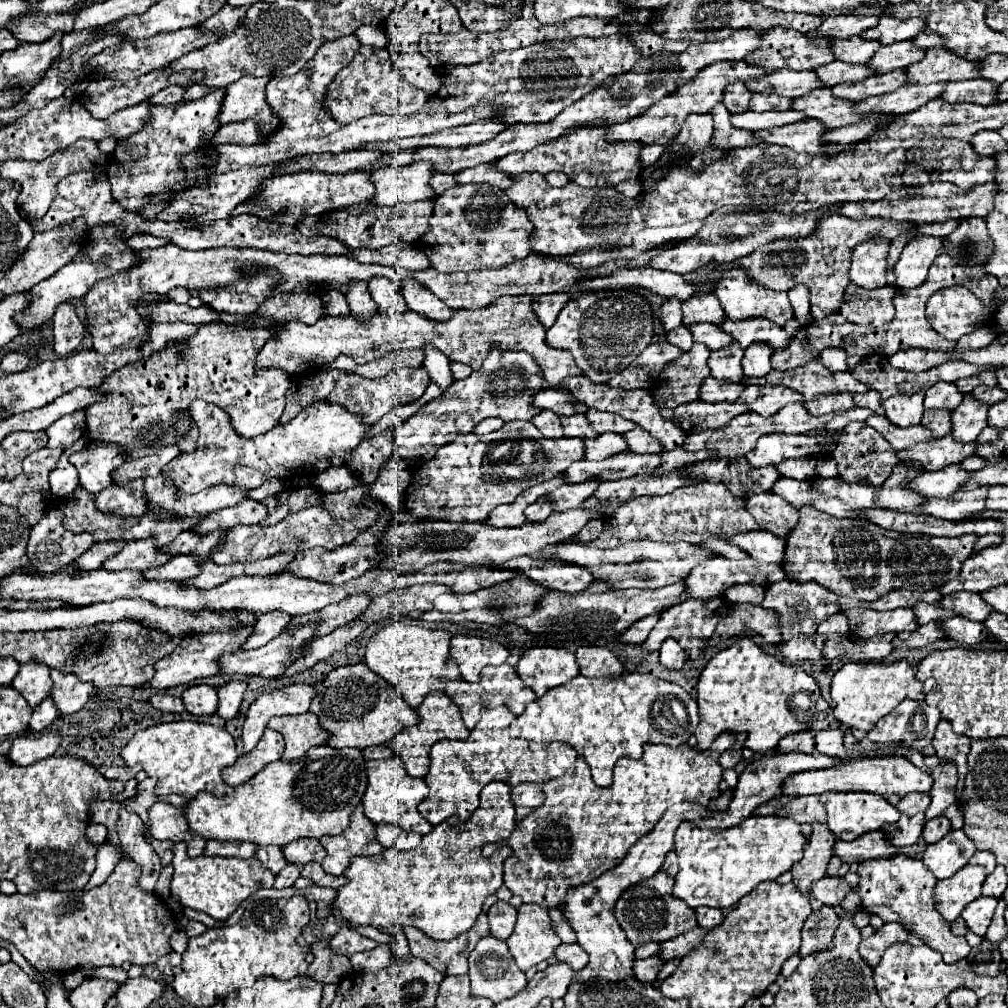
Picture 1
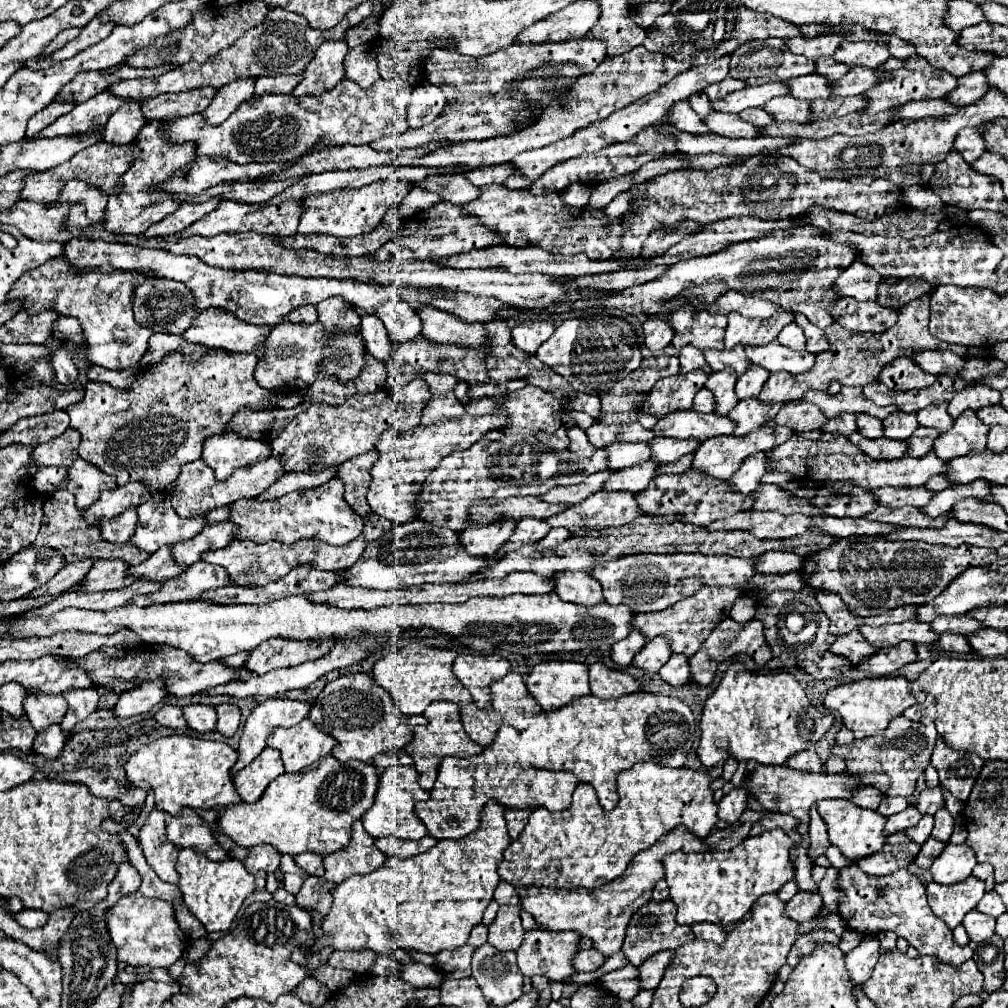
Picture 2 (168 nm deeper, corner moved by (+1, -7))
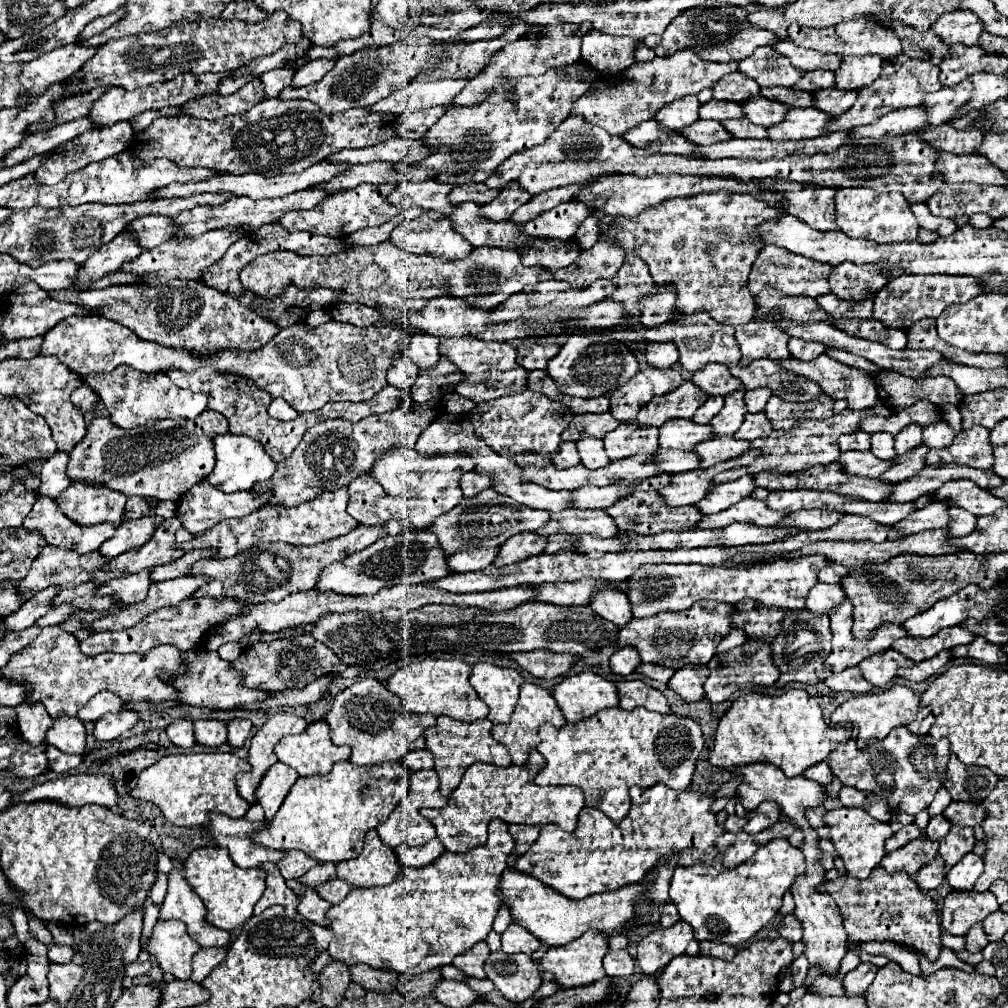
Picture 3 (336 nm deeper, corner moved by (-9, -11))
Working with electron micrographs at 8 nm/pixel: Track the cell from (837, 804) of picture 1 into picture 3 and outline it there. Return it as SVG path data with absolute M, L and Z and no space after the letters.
M835 808L829 810L823 816L825 824L829 826L829 840L833 842L837 854L841 856L843 864L845 864L845 872L847 876L865 880L873 868L879 866L879 862L885 856L885 840L893 836L893 830L887 822L879 822L873 816L869 816L863 808Z

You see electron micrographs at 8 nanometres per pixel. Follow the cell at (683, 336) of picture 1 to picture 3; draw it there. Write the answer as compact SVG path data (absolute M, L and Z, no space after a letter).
M707 364L703 370L695 372L691 380L709 396L727 396L735 390L743 390L743 382L731 376L729 368L723 364Z

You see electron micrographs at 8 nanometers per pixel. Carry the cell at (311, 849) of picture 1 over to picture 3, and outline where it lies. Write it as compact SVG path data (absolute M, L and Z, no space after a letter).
M325 862L325 864L319 864L319 866L311 868L311 870L301 878L301 882L303 882L307 888L315 890L319 884L329 882L329 880L333 880L333 878L337 878L337 876L335 876L335 864Z

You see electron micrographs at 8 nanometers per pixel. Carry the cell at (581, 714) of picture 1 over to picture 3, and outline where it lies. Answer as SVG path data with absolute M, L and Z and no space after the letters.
M609 708L609 710L601 710L593 718L575 724L569 722L563 728L555 728L553 724L543 724L539 736L541 736L541 744L537 746L537 750L547 760L547 766L543 772L537 774L534 783L539 786L547 786L547 784L579 786L585 794L585 806L603 810L615 824L619 824L627 816L631 786L639 786L641 790L647 790L655 784L665 784L673 790L685 790L691 784L695 760L703 748L703 734L697 722L675 714L665 716L659 712L649 712L645 708L635 708L635 710Z

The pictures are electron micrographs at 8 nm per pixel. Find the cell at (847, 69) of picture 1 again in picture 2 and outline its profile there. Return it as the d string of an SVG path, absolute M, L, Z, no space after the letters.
M805 74L797 76L787 82L791 88L791 96L803 100L817 100L817 98L831 98L833 96L833 80L821 74Z

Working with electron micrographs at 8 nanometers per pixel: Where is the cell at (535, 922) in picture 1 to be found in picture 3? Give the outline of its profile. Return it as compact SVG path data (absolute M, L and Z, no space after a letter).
M591 930L577 940L565 944L565 946L553 946L547 950L541 962L537 962L537 968L541 972L551 972L555 976L555 982L561 988L577 988L577 986L587 986L593 984L601 978L605 978L603 970L603 956L609 952L609 936L599 930Z

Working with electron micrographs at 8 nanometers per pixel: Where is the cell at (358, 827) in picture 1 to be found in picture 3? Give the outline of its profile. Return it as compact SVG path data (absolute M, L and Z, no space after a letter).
M369 830L363 852L353 860L337 864L337 878L349 882L355 888L385 886L393 882L399 868L401 864L395 852L379 840L377 830Z

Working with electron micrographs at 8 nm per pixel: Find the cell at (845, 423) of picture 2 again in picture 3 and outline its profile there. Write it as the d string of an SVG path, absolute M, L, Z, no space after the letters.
M855 432L855 434L845 434L839 438L839 448L841 452L847 450L871 450L871 436L867 432Z

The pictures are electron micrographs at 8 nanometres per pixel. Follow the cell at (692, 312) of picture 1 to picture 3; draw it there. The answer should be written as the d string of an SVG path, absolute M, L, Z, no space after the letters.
M691 314L691 316L681 316L677 322L673 324L661 324L655 328L647 328L643 330L643 342L651 344L651 342L673 342L679 350L679 362L683 366L683 370L687 372L697 372L699 368L705 368L711 362L719 362L719 364L737 364L739 362L739 344L735 340L735 328L733 326L725 326L715 322L711 316L707 314Z

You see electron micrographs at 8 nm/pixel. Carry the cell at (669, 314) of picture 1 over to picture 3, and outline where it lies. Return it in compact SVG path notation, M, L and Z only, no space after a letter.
M647 344L645 350L647 364L653 368L671 368L679 362L679 352L675 344Z

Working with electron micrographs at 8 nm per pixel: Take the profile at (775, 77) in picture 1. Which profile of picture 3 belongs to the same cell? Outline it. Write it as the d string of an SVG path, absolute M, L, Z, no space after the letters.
M709 100L701 104L699 116L703 120L727 120L727 118L743 118L741 104L739 102L719 102L719 100Z

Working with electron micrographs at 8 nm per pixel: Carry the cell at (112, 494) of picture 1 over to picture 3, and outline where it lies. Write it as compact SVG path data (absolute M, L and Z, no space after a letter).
M147 516L143 520L127 520L119 526L119 532L111 536L111 540L105 540L103 548L99 548L99 554L103 558L115 558L131 548L141 548L147 540L151 540L155 532L153 520Z

